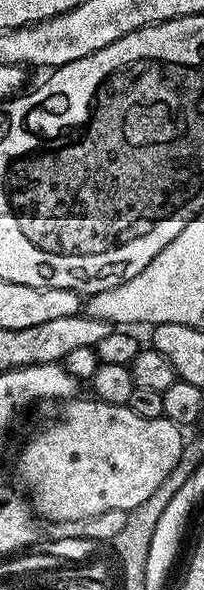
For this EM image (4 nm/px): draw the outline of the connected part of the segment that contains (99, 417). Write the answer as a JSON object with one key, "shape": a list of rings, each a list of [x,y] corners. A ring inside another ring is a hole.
{"shape":[[[96,397],[81,398],[68,400],[63,421],[27,440],[17,459],[22,481],[33,487],[34,512],[53,523],[80,524],[111,509],[135,510],[175,469],[185,444],[182,428],[170,419],[148,419],[129,411],[133,409],[122,410]],[[120,415],[121,423],[117,420]]]}

